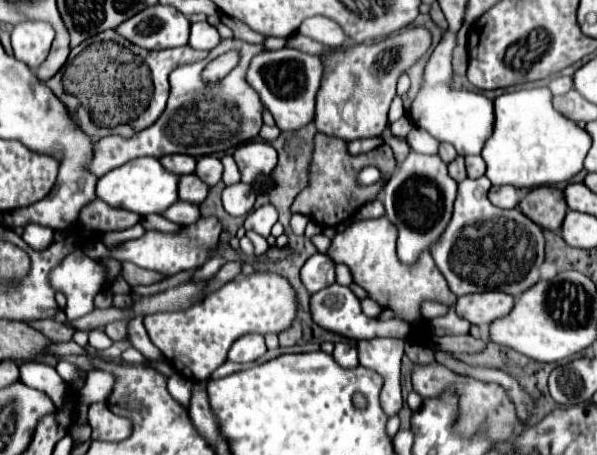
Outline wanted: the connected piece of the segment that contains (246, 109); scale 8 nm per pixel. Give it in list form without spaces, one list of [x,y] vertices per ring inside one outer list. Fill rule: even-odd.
[[[221,39],[221,43],[209,53],[207,59],[179,65],[169,75],[171,95],[167,101],[167,109],[163,115],[153,123],[153,127],[147,127],[145,131],[135,133],[131,139],[123,139],[119,135],[103,137],[93,145],[93,157],[87,165],[87,171],[91,171],[95,177],[103,177],[107,171],[125,165],[129,159],[151,155],[151,157],[163,157],[167,153],[185,153],[193,157],[213,155],[227,151],[233,145],[243,145],[259,135],[259,129],[263,125],[261,111],[263,103],[259,101],[259,95],[247,87],[245,83],[245,71],[255,53],[263,51],[263,45],[249,45],[241,39]],[[235,49],[239,53],[237,67],[219,81],[219,85],[203,85],[201,83],[201,71],[203,67],[213,61],[215,57]]]

